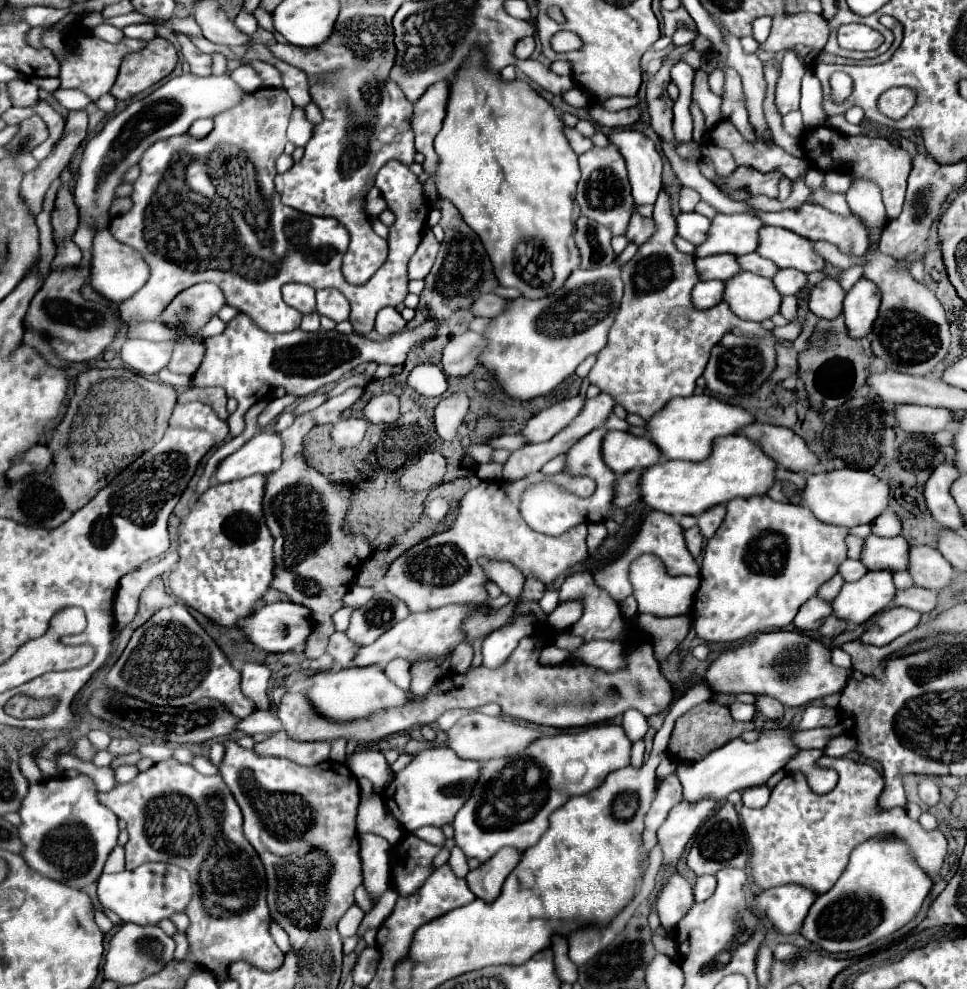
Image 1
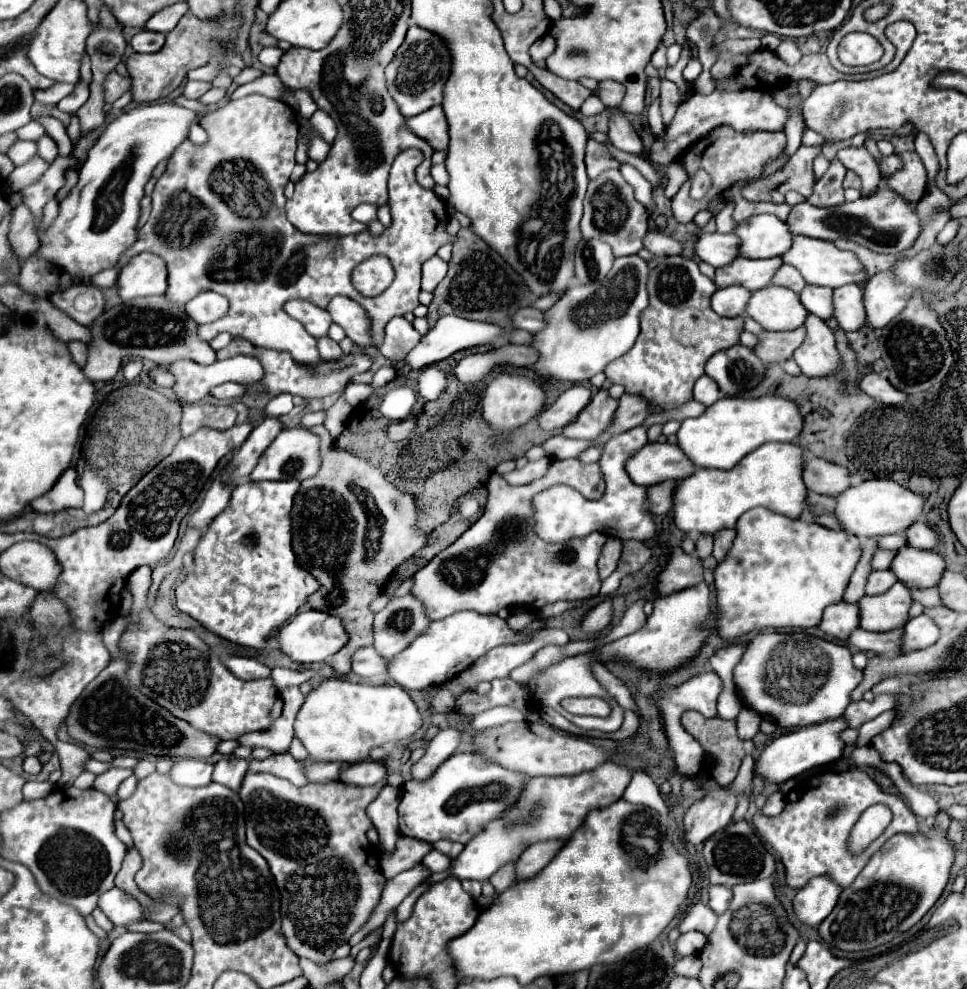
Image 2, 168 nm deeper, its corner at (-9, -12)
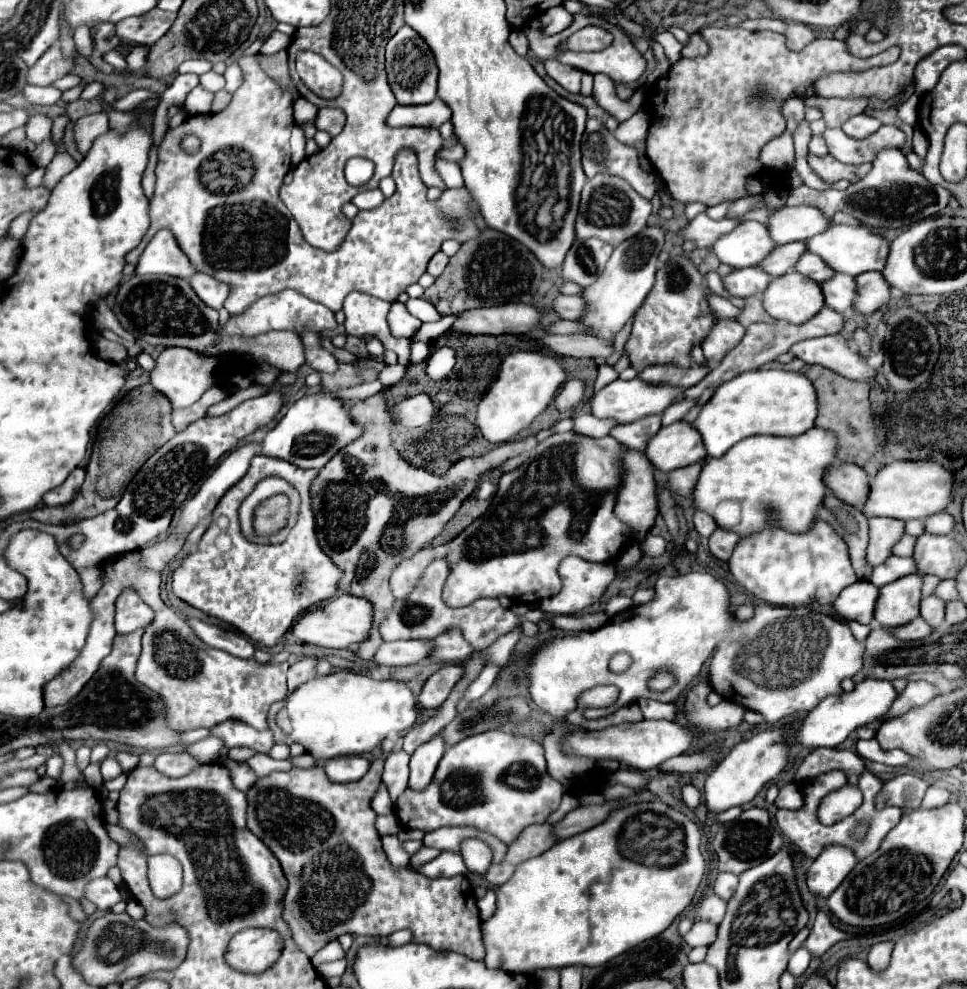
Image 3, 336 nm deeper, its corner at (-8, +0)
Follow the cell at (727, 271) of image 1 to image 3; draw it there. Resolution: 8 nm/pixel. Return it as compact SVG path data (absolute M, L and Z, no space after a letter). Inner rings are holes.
M786 243L786 245L778 245L774 247L774 251L770 251L770 255L766 255L766 259L762 259L762 263L758 263L756 267L762 271L768 271L768 275L778 277L784 275L792 269L792 265L798 261L798 257L806 251L804 243Z

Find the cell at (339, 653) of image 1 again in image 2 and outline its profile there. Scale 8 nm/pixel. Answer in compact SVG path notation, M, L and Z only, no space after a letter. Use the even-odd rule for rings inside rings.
M373 647L359 649L353 655L353 673L361 677L373 677L387 673L387 659L381 657Z

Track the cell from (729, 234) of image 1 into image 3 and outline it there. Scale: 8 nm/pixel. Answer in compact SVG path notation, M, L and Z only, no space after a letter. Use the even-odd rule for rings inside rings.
M782 207L770 213L766 223L770 237L776 243L792 243L792 241L806 241L828 227L828 219L814 207Z

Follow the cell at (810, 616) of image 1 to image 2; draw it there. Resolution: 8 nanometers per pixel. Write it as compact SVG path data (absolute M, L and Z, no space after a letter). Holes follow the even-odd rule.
M839 601L839 603L831 605L831 607L827 607L819 627L827 635L831 635L835 639L841 639L841 641L849 639L849 635L855 629L859 629L859 605Z

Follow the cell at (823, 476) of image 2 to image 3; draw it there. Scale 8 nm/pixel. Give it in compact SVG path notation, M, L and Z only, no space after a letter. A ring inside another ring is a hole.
M834 461L824 475L826 487L842 501L854 505L856 509L862 507L868 495L868 475L856 463Z

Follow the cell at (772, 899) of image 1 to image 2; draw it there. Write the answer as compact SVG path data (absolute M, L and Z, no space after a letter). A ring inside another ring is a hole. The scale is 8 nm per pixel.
M819 875L797 891L793 899L795 915L801 923L819 925L835 907L839 893L841 887L837 887L829 875Z

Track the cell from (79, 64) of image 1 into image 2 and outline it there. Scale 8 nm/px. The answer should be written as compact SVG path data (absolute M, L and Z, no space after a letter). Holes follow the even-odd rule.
M111 73L107 77L107 103L113 103L115 99L119 99L127 89L129 89L131 81L127 77L121 77L119 73Z

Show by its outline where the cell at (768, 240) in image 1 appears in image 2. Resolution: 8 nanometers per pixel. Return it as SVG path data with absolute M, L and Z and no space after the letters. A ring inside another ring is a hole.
M797 235L791 251L787 251L783 255L783 261L793 265L795 269L799 269L803 279L807 279L807 283L811 283L811 285L823 285L823 287L837 289L837 287L843 287L847 283L867 281L867 273L865 273L861 261L857 259L857 255L851 251L845 251L845 249L837 249L833 241L825 241L825 239Z

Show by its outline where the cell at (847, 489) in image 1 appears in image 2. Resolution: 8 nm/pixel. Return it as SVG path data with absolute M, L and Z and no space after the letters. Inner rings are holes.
M869 479L857 487L849 487L845 495L837 497L837 517L843 529L857 537L879 537L889 533L903 533L911 523L915 523L923 513L925 497L913 493L891 479Z

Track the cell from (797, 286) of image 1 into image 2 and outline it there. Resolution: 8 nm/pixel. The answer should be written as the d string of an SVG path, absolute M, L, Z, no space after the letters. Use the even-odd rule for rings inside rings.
M807 285L801 293L801 303L807 307L809 313L817 315L819 319L827 321L833 317L833 289L831 287L819 287L819 285Z

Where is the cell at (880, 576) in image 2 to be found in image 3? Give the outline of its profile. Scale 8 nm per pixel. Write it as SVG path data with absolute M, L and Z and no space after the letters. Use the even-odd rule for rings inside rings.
M892 555L890 559L886 559L886 563L874 567L874 571L872 571L872 575L870 575L868 581L874 583L876 587L882 587L882 585L892 583L892 581L904 577L904 575L910 575L910 573L916 573L914 561L910 557L904 559L904 557Z

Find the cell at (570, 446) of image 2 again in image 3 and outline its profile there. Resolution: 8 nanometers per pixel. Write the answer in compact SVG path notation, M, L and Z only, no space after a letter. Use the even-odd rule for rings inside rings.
M584 413L584 415L574 417L574 427L572 427L572 431L578 433L578 435L586 435L586 437L604 437L604 435L608 435L608 431L610 431L614 425L616 425L614 421L596 419L596 417L592 417L590 413Z

